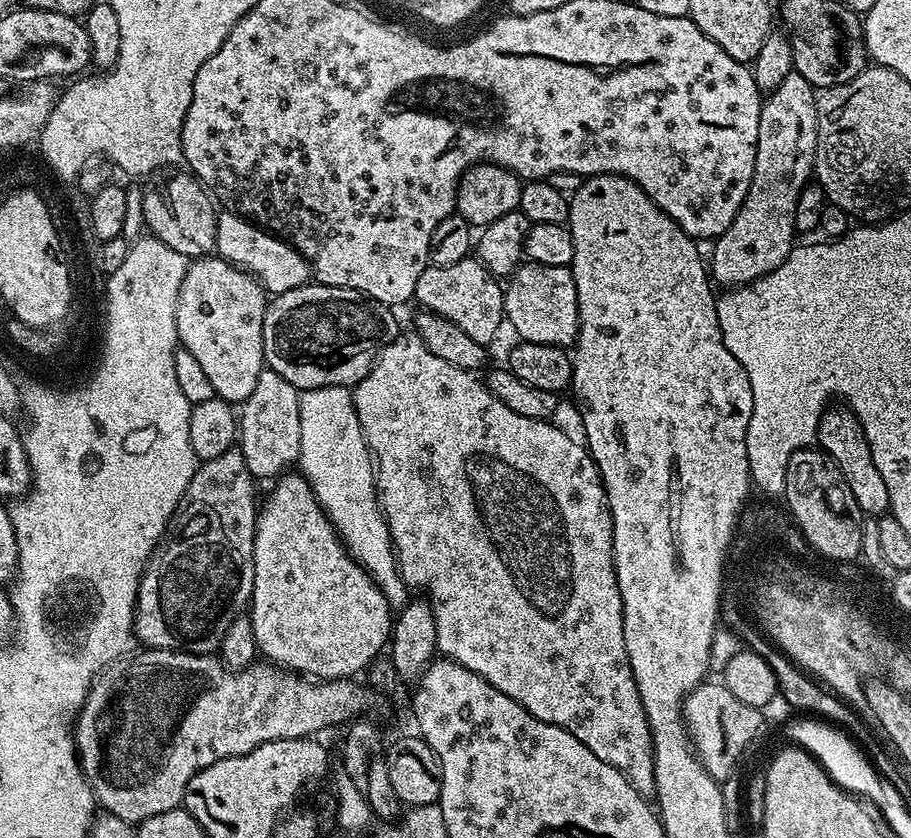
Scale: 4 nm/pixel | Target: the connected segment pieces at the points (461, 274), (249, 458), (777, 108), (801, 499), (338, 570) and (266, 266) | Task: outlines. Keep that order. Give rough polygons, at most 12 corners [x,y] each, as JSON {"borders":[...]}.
{"borders":[[[478,258],[429,263],[414,300],[491,345],[504,288]],[[265,366],[239,405],[246,470],[299,461],[301,389]],[[817,89],[763,97],[750,190],[711,245],[729,289],[788,260],[816,167]],[[819,447],[784,470],[783,503],[817,556],[852,560],[864,511]],[[303,474],[256,513],[267,663],[363,673],[394,612]],[[224,210],[221,260],[249,272],[265,293],[309,283],[306,258],[287,239]]]}

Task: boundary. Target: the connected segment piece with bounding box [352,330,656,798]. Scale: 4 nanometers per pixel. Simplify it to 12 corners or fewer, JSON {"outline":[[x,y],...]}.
{"outline":[[415,330],[352,388],[441,657],[640,796],[587,447]]}

